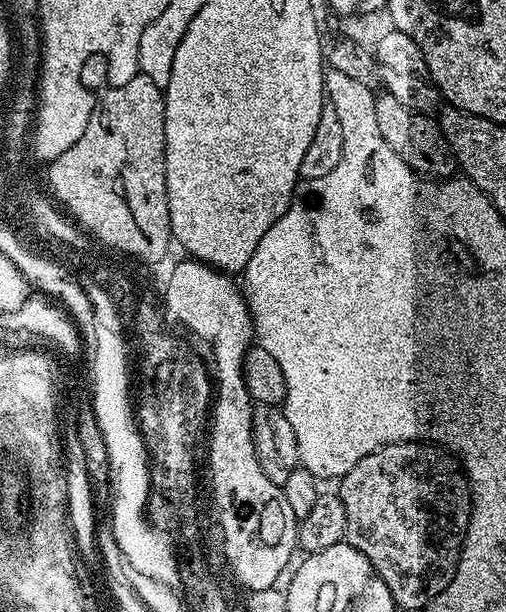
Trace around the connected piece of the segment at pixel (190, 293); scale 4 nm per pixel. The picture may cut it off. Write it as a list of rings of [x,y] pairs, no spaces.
[[[183,258],[182,268],[171,279],[167,300],[175,312],[191,312],[195,328],[203,328],[207,336],[215,336],[215,356],[219,356],[219,368],[243,368],[248,348],[253,343],[253,325],[251,311],[247,309],[246,299],[240,285],[235,284],[230,275],[202,264],[194,258]]]

